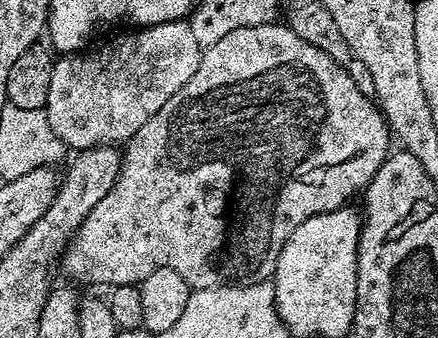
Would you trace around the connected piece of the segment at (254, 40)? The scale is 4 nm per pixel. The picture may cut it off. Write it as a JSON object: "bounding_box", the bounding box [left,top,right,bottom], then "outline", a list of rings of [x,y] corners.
{"bounding_box":[59,21,391,291],"outline":[[[280,21],[235,28],[235,32],[227,32],[223,40],[204,47],[199,60],[199,68],[195,68],[195,76],[135,132],[123,146],[121,173],[114,187],[107,192],[103,200],[92,208],[83,220],[73,237],[68,241],[63,255],[60,257],[59,270],[62,270],[74,283],[94,282],[97,286],[114,288],[121,285],[136,286],[155,272],[155,268],[171,268],[171,272],[179,272],[188,284],[190,291],[203,288],[219,288],[220,286],[246,286],[256,282],[267,282],[272,279],[279,252],[283,244],[307,220],[316,214],[342,209],[348,198],[362,193],[369,181],[379,172],[391,153],[391,131],[385,122],[385,117],[374,99],[368,94],[359,92],[355,80],[327,52],[315,48],[315,44],[307,44],[299,35]]]}

